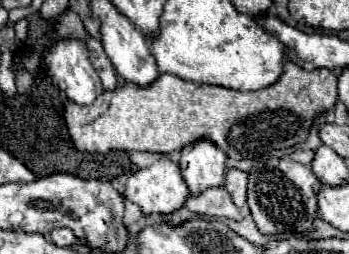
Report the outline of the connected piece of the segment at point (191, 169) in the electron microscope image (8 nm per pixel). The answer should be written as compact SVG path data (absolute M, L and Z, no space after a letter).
M199 139L181 149L181 175L191 191L197 195L207 187L219 187L225 179L225 161L227 155L211 141Z

